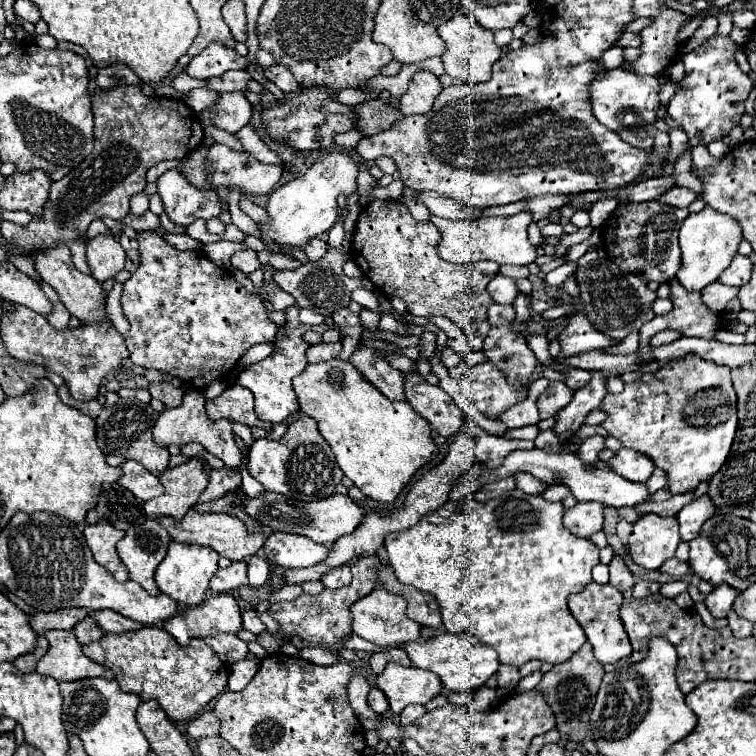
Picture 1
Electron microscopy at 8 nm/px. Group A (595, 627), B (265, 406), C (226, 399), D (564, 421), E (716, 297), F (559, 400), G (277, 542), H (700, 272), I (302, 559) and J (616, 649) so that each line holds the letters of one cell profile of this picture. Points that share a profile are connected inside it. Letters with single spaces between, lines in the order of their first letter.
A J
B
C
D
E
F
G I
H

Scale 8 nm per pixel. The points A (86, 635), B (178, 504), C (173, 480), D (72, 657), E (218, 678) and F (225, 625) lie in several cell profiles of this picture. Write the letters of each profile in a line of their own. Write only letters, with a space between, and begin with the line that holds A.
A
B C
D
E
F

